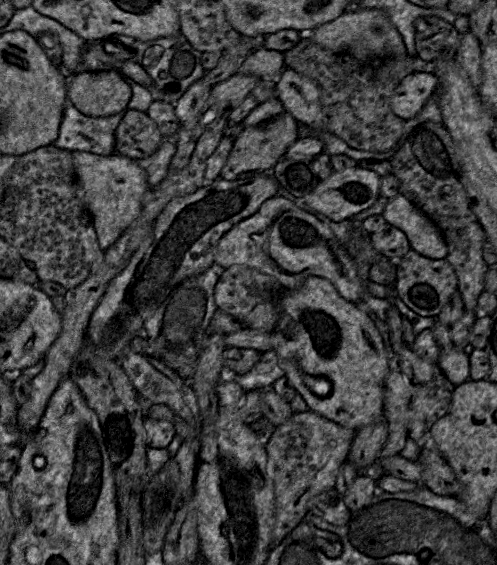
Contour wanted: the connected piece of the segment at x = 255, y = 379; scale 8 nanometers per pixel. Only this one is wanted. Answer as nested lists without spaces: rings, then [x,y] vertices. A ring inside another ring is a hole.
[[[272,349],[261,353],[259,361],[248,373],[230,374],[224,371],[223,377],[231,377],[247,392],[272,387],[274,382],[284,375],[285,372],[279,365],[278,355]]]

